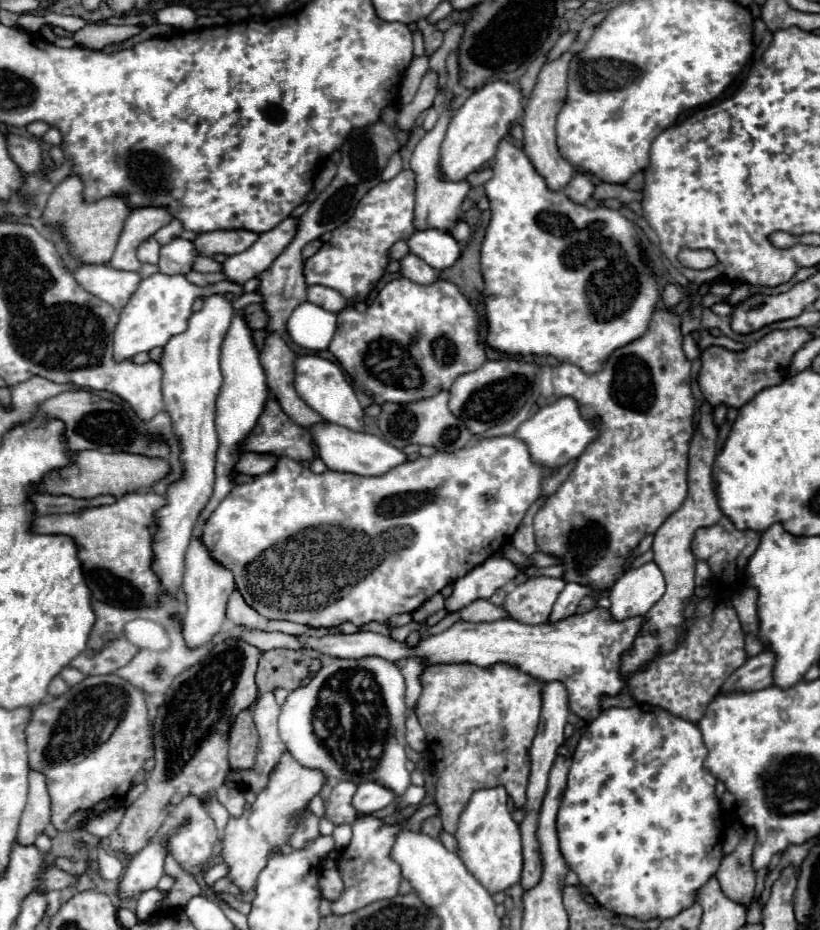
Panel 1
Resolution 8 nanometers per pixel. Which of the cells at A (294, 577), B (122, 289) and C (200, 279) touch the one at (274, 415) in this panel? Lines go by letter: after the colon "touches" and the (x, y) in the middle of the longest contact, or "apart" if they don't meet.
A: touches (292, 459)
B: apart
C: apart

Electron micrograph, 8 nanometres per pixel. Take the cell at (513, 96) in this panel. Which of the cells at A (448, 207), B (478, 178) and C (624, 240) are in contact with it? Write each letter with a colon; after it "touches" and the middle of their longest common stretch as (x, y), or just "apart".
A: touches (439, 155)
B: touches (472, 172)
C: touches (495, 149)

